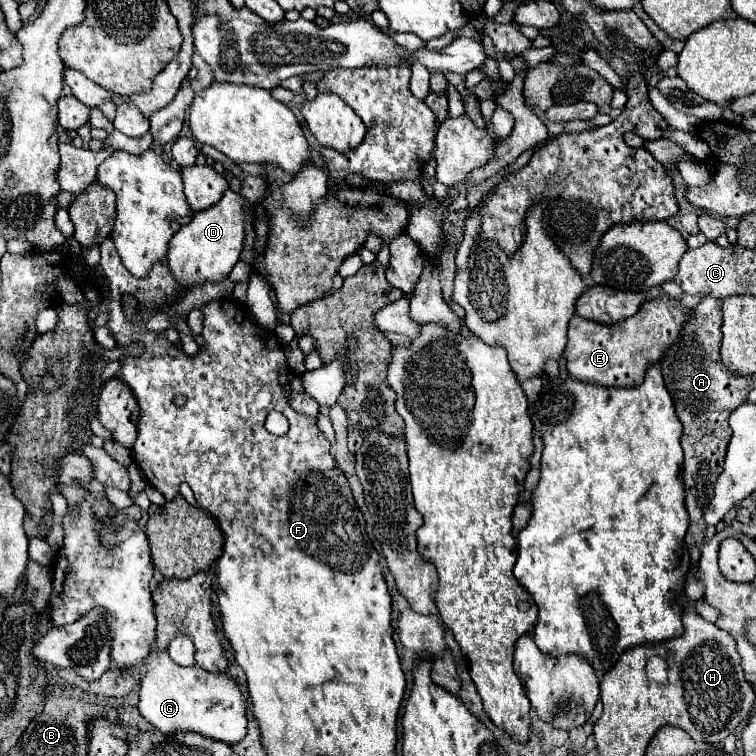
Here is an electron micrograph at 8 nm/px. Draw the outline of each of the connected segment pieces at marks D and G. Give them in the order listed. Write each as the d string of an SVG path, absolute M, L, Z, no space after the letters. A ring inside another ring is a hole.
M227 189L219 203L195 213L193 219L171 237L167 249L167 265L171 267L171 273L179 287L189 289L195 285L203 285L207 281L221 281L233 269L233 265L239 261L245 237L243 221L247 217L243 215L241 207L243 203L239 195Z
M151 649L139 687L139 713L161 733L197 731L229 745L247 735L247 689L229 673L209 673L197 665L179 667L167 651Z

